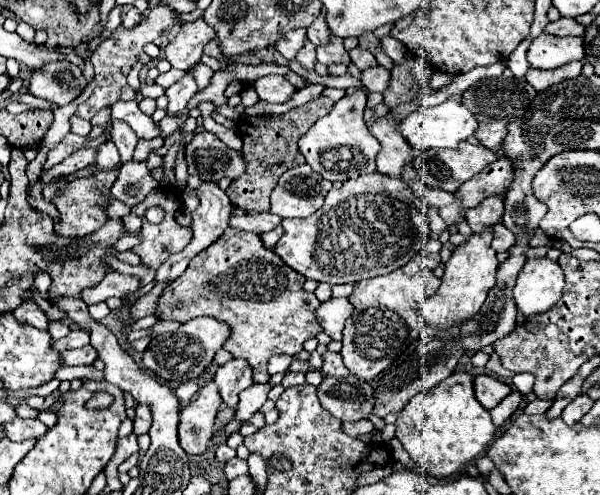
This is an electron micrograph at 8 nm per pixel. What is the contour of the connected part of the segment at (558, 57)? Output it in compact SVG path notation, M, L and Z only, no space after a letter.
M543 31L527 51L529 65L541 71L563 67L575 59L583 59L583 37L557 37Z

